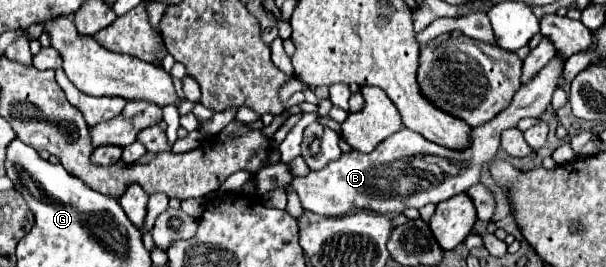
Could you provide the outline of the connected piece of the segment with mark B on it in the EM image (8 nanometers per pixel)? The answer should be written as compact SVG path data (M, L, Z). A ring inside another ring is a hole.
M554 56L544 70L540 70L528 84L524 84L514 94L510 106L504 112L500 112L494 120L482 124L480 128L472 130L472 146L468 150L448 150L426 140L424 136L418 136L408 128L402 128L400 132L378 144L370 154L362 154L358 150L342 154L340 160L330 162L324 170L310 172L304 178L294 178L286 188L292 188L298 194L304 210L310 210L320 216L342 216L356 210L400 214L404 208L422 208L430 202L444 202L478 184L482 168L494 158L498 150L498 138L502 130L514 128L518 120L526 116L538 118L546 110L556 90L556 82L562 68L564 60L560 56ZM432 156L442 158L448 168L442 168L442 160L432 160ZM402 182L406 186L406 196L402 196Z

